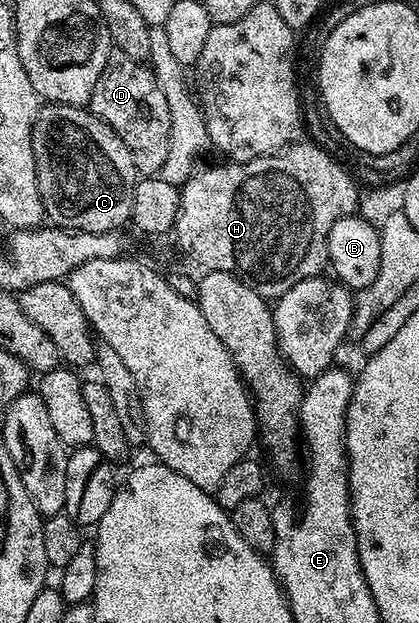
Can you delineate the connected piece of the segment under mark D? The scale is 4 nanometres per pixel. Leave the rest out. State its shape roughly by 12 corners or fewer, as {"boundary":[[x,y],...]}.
{"boundary":[[115,50],[87,107],[141,177],[162,170],[170,106],[147,63]]}

